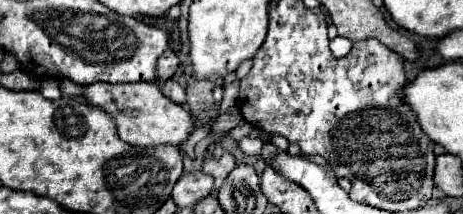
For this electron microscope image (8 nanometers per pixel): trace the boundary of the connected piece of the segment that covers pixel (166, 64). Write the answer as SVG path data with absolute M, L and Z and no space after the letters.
M167 49L165 55L161 55L159 63L157 63L157 73L161 75L161 79L171 79L173 73L177 71L179 67L179 57L173 49Z

